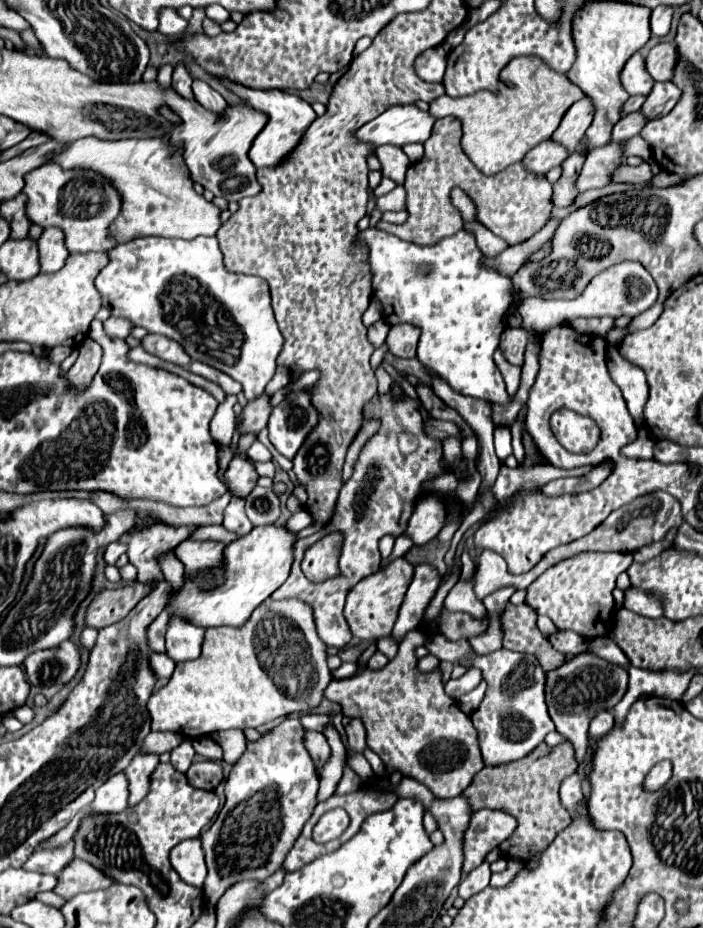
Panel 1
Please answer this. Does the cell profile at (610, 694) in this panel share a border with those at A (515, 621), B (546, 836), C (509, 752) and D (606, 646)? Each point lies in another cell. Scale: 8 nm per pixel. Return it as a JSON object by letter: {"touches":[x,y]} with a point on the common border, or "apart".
{"A":{"touches":[557,667]},"B":{"touches":[571,744]},"C":{"touches":[545,700]},"D":{"touches":[607,660]}}

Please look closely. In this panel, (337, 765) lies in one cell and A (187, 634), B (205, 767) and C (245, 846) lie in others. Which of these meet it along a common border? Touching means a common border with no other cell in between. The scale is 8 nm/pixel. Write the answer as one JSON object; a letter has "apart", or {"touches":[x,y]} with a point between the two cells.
{"A":"apart","B":"apart","C":{"touches":[318,787]}}

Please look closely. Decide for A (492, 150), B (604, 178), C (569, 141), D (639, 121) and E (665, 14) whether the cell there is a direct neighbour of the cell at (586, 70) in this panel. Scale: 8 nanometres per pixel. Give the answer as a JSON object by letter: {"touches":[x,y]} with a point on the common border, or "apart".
{"A":{"touches":[575,84]},"B":{"touches":[599,146]},"C":{"touches":[591,121]},"D":{"touches":[614,126]},"E":{"touches":[648,23]}}

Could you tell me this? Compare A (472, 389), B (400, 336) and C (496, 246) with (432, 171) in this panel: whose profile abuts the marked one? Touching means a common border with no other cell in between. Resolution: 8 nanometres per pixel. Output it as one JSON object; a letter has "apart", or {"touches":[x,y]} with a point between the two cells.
{"A":{"touches":[414,242]},"B":"apart","C":{"touches":[492,232]}}

